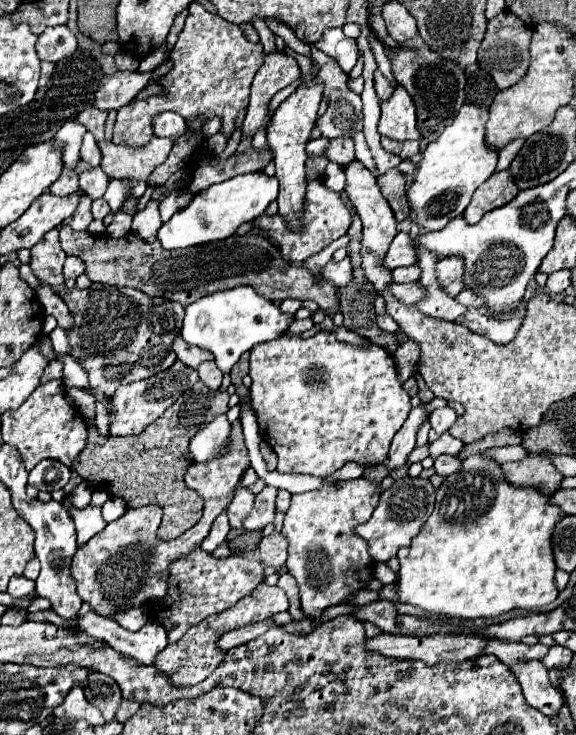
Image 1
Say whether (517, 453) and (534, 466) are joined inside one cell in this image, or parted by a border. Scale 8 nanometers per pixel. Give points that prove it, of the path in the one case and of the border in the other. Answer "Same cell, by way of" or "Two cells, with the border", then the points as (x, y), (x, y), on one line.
Two cells, with the border (501, 466), (503, 463), (521, 461), (521, 459), (524, 459), (525, 457), (530, 457), (530, 454)

